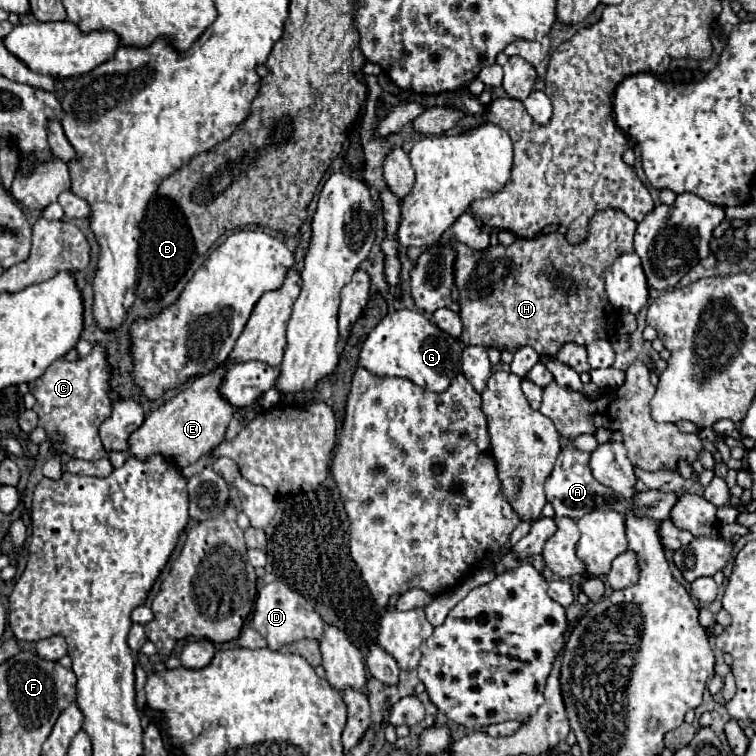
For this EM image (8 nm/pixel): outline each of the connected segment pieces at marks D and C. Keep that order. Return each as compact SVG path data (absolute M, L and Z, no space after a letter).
M281 580L265 584L257 592L255 608L253 608L253 616L251 616L249 624L267 640L267 648L271 648L271 650L279 650L281 646L285 646L289 642L295 642L295 640L301 640L301 638L321 640L323 638L323 628L325 628L325 622L315 612L313 604L307 602L301 594L291 590Z
M95 344L85 358L75 362L59 358L41 378L29 382L29 392L37 400L33 410L37 412L39 426L47 432L55 452L81 460L99 460L109 456L101 444L99 426L111 416L111 372L113 370L107 362L107 348Z

